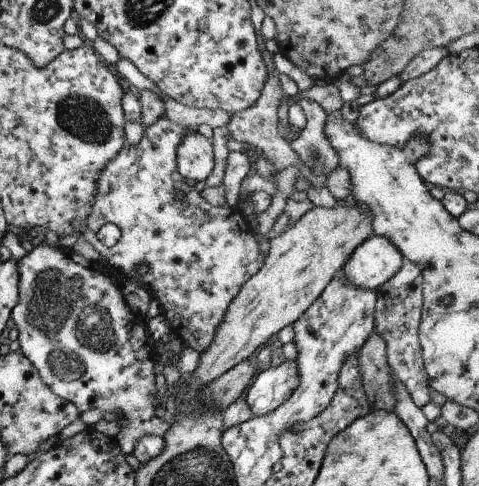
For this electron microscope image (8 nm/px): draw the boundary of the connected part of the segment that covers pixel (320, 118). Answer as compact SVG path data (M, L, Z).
M297 98L296 103L301 107L306 123L289 146L297 154L299 162L315 176L324 175L327 178L339 166L339 158L323 134L325 111L307 98Z

